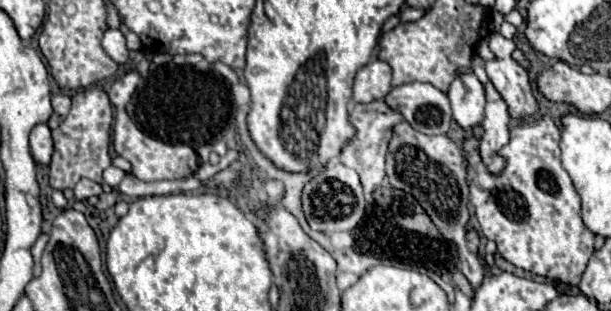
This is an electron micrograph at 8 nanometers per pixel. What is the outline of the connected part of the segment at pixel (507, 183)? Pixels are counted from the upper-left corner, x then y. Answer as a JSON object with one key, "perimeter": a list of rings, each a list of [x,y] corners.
{"perimeter":[[[551,116],[537,118],[533,122],[519,122],[511,128],[511,140],[505,144],[499,154],[505,158],[505,170],[501,174],[489,174],[489,168],[481,160],[479,154],[479,138],[469,134],[463,142],[463,150],[467,152],[467,186],[469,186],[469,202],[477,210],[477,220],[485,238],[497,244],[497,252],[527,272],[561,280],[567,284],[577,284],[581,274],[587,268],[589,258],[593,256],[593,234],[581,222],[581,198],[577,196],[569,174],[561,166],[559,160],[559,142],[561,128],[553,122]]]}

